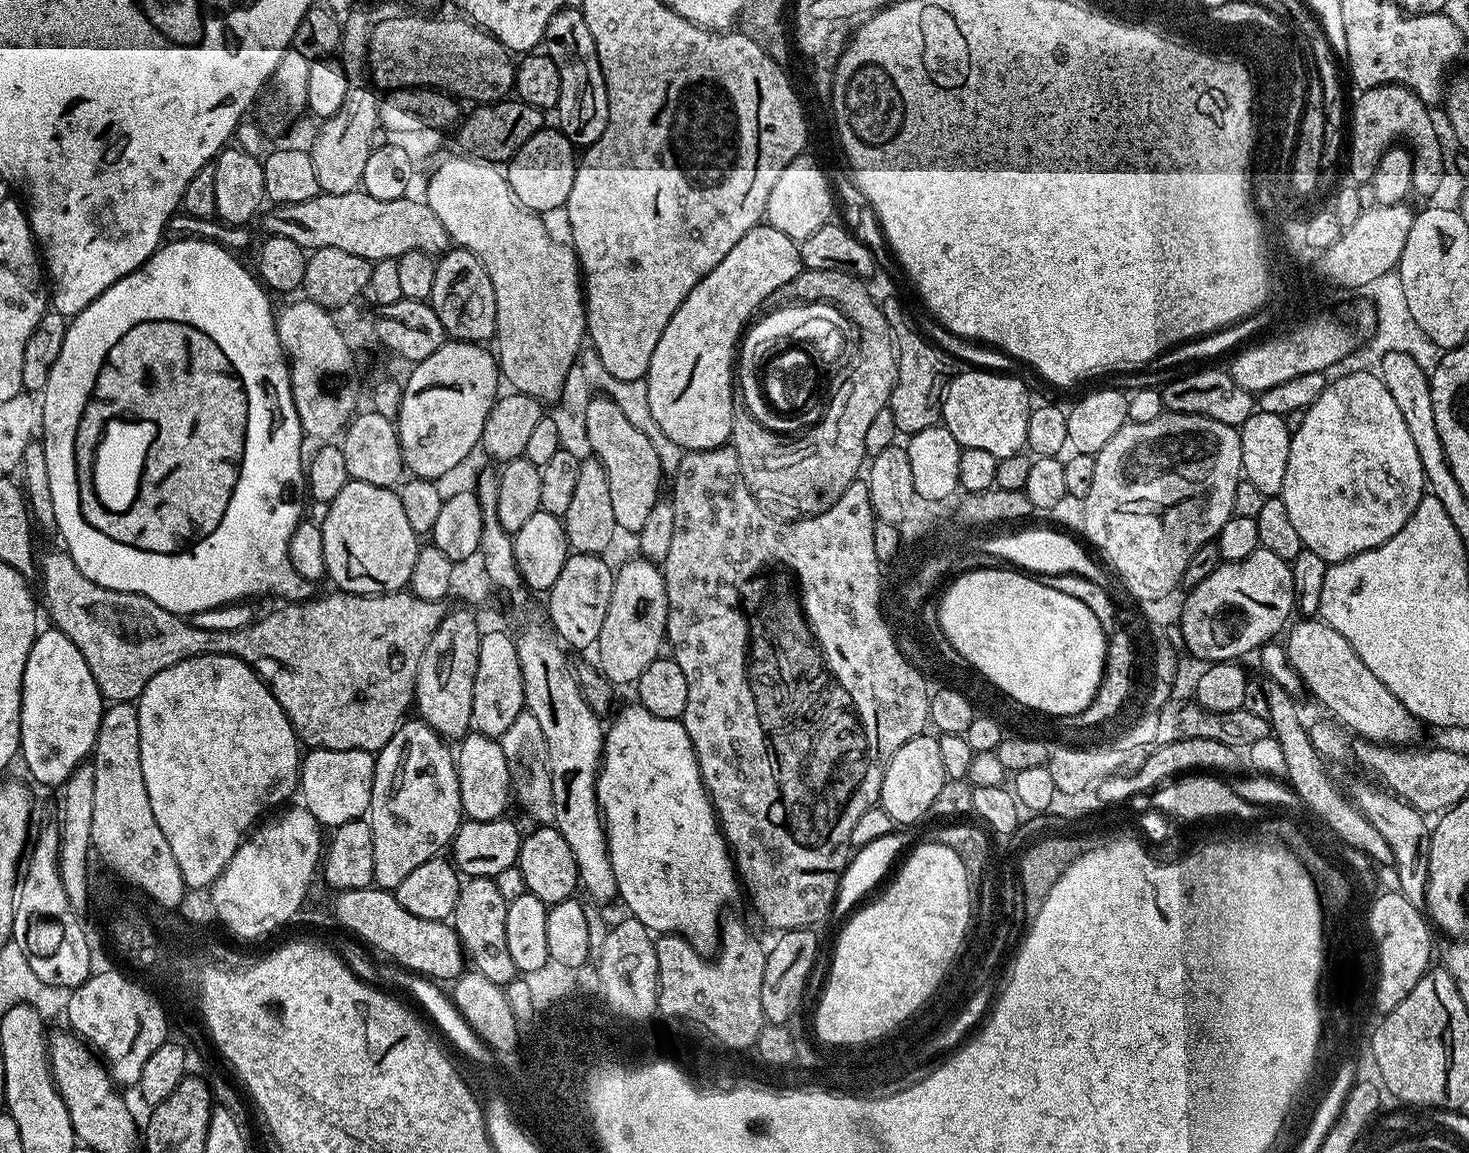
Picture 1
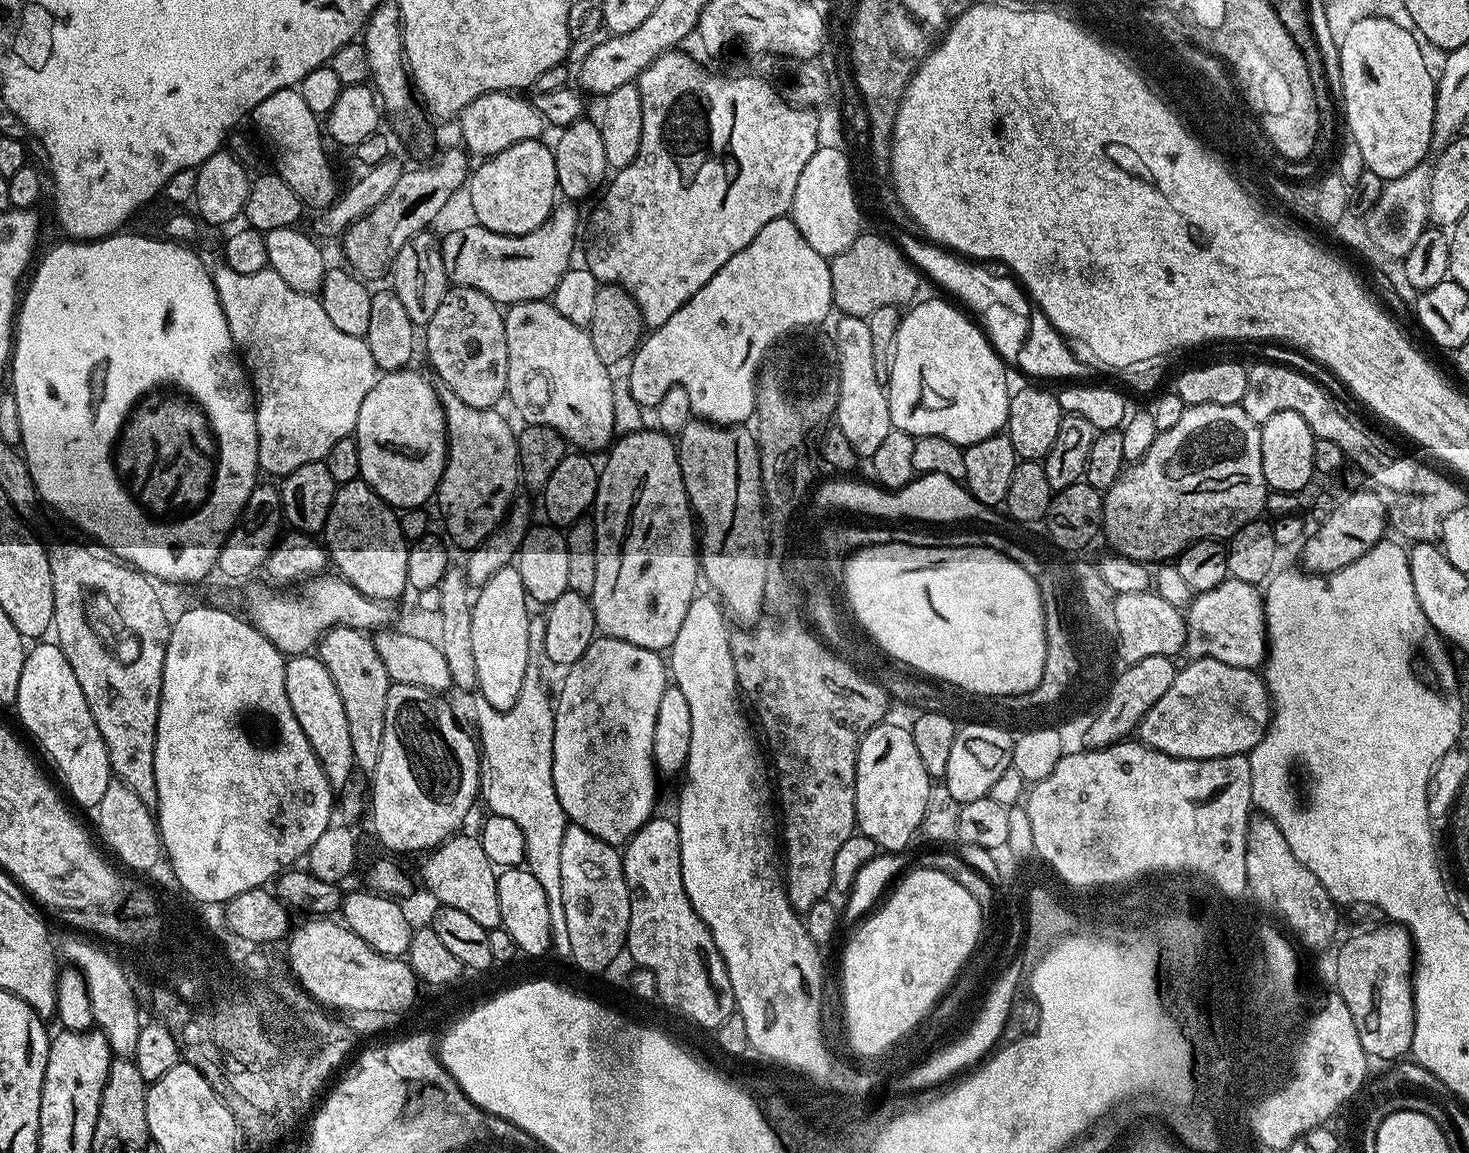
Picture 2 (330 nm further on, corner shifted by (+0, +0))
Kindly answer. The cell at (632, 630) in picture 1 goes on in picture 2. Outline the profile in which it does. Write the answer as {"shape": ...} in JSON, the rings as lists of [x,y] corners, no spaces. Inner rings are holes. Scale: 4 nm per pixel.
{"shape":[[[641,430],[632,432],[628,436],[620,436],[619,439],[611,445],[607,453],[608,461],[604,468],[599,469],[600,481],[596,491],[596,503],[594,505],[594,523],[596,526],[596,553],[598,554],[598,574],[594,577],[594,590],[591,594],[592,609],[596,619],[596,630],[601,636],[618,638],[622,642],[630,642],[634,646],[642,646],[651,652],[663,653],[671,649],[674,638],[678,638],[678,630],[686,618],[686,610],[690,610],[690,602],[698,594],[696,588],[696,579],[701,579],[702,573],[698,563],[698,528],[694,523],[694,513],[692,503],[688,500],[686,486],[682,478],[680,469],[680,453],[678,444],[671,435],[659,430]]]}

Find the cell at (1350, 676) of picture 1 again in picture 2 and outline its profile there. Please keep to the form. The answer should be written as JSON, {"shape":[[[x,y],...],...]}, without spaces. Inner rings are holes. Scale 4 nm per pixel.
{"shape":[[[1234,579],[1223,580],[1214,590],[1206,590],[1193,595],[1192,604],[1186,609],[1188,638],[1186,652],[1189,657],[1205,656],[1206,658],[1214,658],[1218,662],[1226,662],[1226,666],[1238,666],[1239,668],[1259,669],[1263,665],[1268,654],[1268,627],[1264,621],[1264,598],[1261,589],[1250,582],[1238,582]]]}

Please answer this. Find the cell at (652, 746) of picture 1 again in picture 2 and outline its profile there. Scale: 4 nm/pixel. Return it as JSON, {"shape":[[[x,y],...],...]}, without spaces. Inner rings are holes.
{"shape":[[[597,635],[595,640],[586,646],[586,654],[578,658],[578,662],[567,665],[564,685],[560,688],[560,697],[554,700],[556,717],[554,718],[554,758],[552,759],[552,773],[554,774],[554,794],[558,794],[558,802],[562,802],[564,815],[573,824],[585,828],[590,834],[596,835],[604,843],[623,846],[654,815],[652,807],[656,804],[656,780],[658,773],[652,762],[654,754],[654,722],[658,719],[658,701],[662,699],[662,690],[666,690],[670,683],[670,672],[666,667],[666,660],[661,653],[651,652],[642,646],[634,646],[630,642],[622,642],[618,638]]]}

